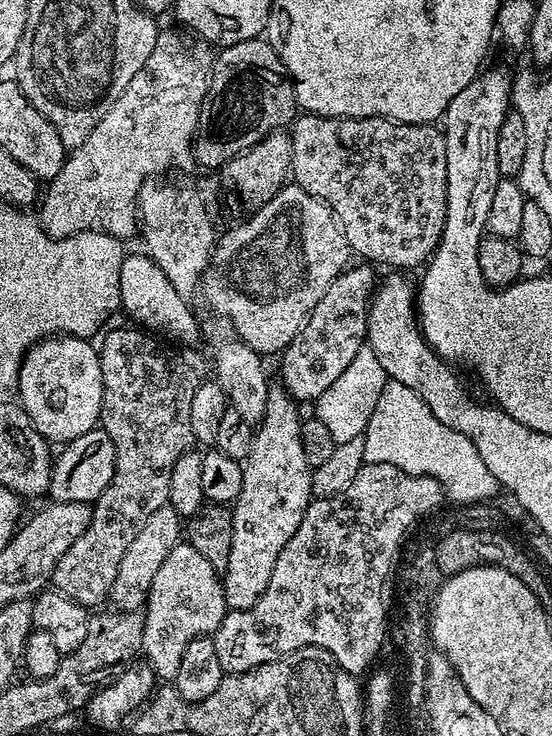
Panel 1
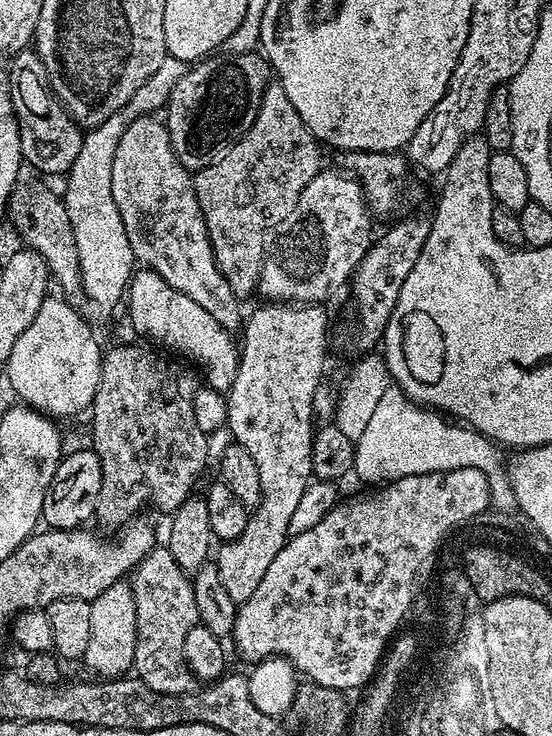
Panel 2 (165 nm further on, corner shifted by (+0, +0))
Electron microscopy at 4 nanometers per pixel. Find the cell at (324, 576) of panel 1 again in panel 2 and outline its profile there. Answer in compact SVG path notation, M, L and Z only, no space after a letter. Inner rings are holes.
M473 468L403 476L385 483L383 487L384 489L376 493L372 500L368 496L360 496L357 500L350 501L349 504L337 503L336 507L330 509L329 513L316 526L297 536L290 536L282 546L282 550L278 550L278 555L275 556L274 562L270 562L258 590L254 590L254 594L250 594L246 603L239 605L236 609L236 621L230 640L231 643L236 643L237 650L250 660L249 662L259 662L268 657L284 657L293 665L297 673L304 675L305 672L308 675L305 677L310 678L311 683L318 684L322 688L363 689L376 675L390 641L397 635L403 622L405 609L409 609L410 597L413 595L414 588L425 579L425 576L428 576L429 568L432 568L433 552L435 552L437 540L440 540L441 533L444 533L449 525L456 524L460 517L483 517L489 511L492 502L490 482L486 478L486 474L482 474L482 470L474 470Z

